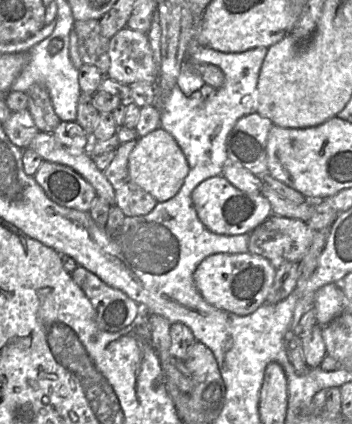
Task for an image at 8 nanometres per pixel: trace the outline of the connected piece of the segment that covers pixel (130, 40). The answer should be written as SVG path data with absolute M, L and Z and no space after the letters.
M128 27L118 31L110 39L109 58L107 77L114 81L125 85L139 81L155 85L158 81L158 67L146 33Z

